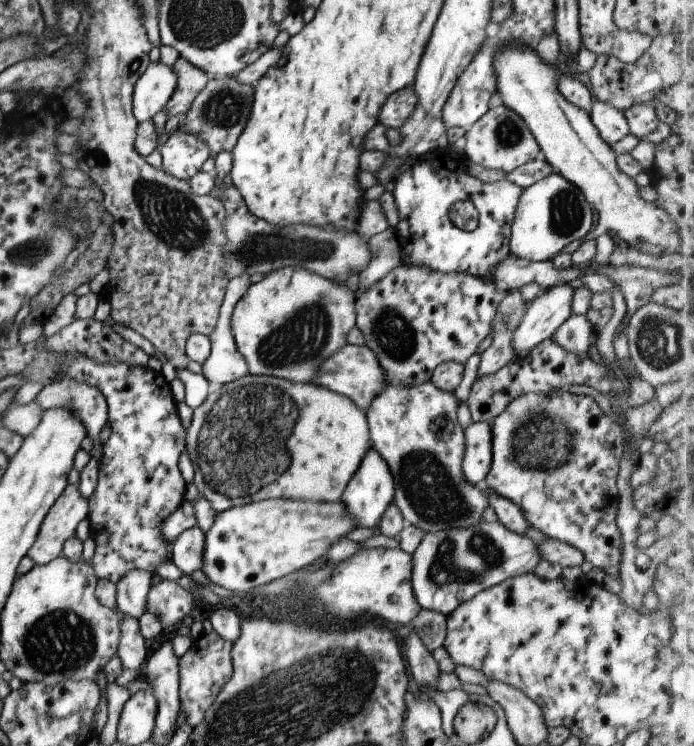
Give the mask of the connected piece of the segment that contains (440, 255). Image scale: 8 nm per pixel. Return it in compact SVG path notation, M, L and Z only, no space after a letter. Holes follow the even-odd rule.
M449 158L446 164L435 172L429 163L429 160L424 159L418 164L414 164L410 170L400 174L398 180L394 182L395 187L392 193L400 216L400 222L396 229L404 239L403 249L406 249L402 256L403 263L426 266L426 268L430 268L434 272L442 272L442 274L466 272L466 274L478 276L482 280L494 281L492 278L494 266L500 264L502 260L506 260L510 255L511 224L524 189L506 179L500 180L500 182L482 182L471 173L469 165L460 160L455 161ZM466 200L472 202L479 212L478 228L473 231L460 230L448 216L452 204Z

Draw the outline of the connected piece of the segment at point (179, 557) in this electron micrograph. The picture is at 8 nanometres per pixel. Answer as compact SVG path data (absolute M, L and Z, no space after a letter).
M198 525L182 532L172 543L170 559L182 574L200 577L204 562L205 533Z

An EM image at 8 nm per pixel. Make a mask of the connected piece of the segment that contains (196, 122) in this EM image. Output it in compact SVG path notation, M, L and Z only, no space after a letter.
M234 76L210 77L206 86L198 92L194 102L190 104L187 114L181 117L176 130L184 130L184 132L194 134L196 138L204 140L210 148L210 158L216 158L220 152L232 152L238 137L248 124L252 100L254 100L252 84L240 84L238 80L234 80Z

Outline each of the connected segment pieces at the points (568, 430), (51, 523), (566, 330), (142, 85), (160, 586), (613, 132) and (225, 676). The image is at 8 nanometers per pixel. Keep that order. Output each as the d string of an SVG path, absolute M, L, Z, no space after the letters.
M558 389L549 394L528 393L523 394L505 405L504 412L501 412L492 422L492 462L490 472L486 476L483 486L492 494L498 494L511 500L516 506L520 507L524 518L530 522L534 530L538 530L550 539L556 539L563 543L570 544L583 552L585 560L592 562L594 568L602 568L604 575L619 577L620 563L622 562L622 534L616 524L618 503L620 502L617 490L617 476L621 452L623 451L623 438L621 426L600 409L600 406L587 395L570 393L568 389Z
M68 484L54 502L27 555L35 565L48 564L59 557L64 543L76 534L78 524L88 518L89 504L76 485Z
M572 313L566 322L556 330L552 337L562 348L577 356L584 356L590 347L596 346L600 328L588 322L586 315L576 316Z
M160 60L149 62L144 74L140 75L133 90L133 113L136 120L152 120L160 112L176 90L178 76L172 66Z
M161 579L150 587L147 600L147 611L160 620L163 628L169 628L183 620L196 598L176 581Z
M594 99L589 115L602 140L609 145L613 145L618 140L622 140L627 134L630 134L630 128L624 113L616 110L614 106L606 104L606 102Z
M216 631L203 633L193 640L190 648L181 657L179 670L180 713L185 714L186 724L198 726L206 710L212 706L222 686L232 676L232 643L224 640Z

